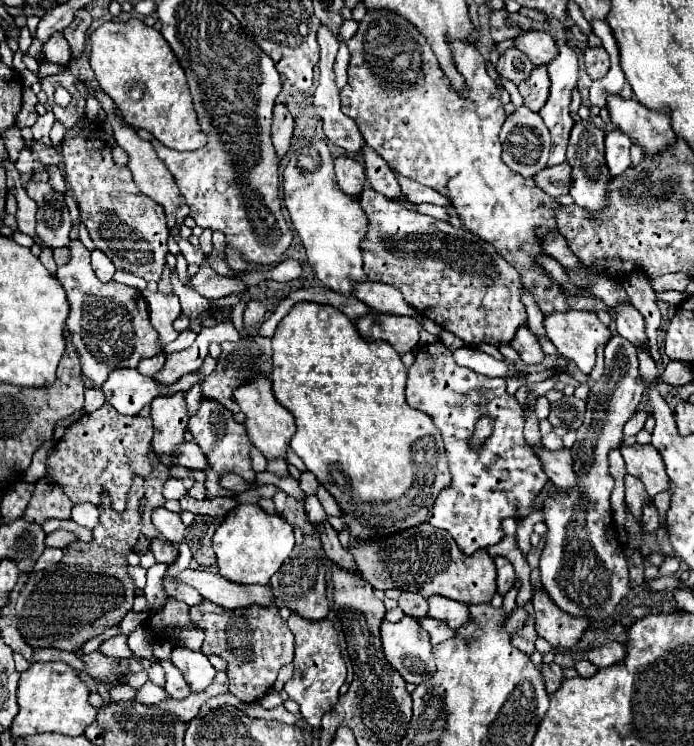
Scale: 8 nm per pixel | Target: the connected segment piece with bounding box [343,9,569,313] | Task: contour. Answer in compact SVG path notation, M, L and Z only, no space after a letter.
M383 9L367 11L365 19L359 23L357 33L347 43L351 51L347 93L351 89L351 97L345 95L343 113L357 123L365 143L383 157L393 173L413 179L425 187L433 187L437 193L447 197L457 209L459 217L465 221L465 229L491 243L495 251L521 273L523 287L527 287L527 291L537 299L543 313L567 311L567 299L561 289L551 285L551 281L543 273L535 271L539 269L539 265L533 261L535 255L543 253L539 239L535 237L535 227L555 229L553 211L559 207L559 203L555 203L553 197L545 195L533 179L521 179L519 175L513 175L509 167L505 167L505 163L501 161L499 143L499 131L505 123L505 111L499 99L499 89L487 75L485 59L473 45L457 39L449 39L449 45L455 53L455 67L465 79L463 95L459 95L451 87L451 81L441 71L425 37L407 19Z

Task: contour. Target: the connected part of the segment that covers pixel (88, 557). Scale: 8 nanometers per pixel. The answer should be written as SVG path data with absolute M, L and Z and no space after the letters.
M143 477L133 479L133 487L129 491L127 497L127 507L123 513L117 513L111 509L111 503L101 503L99 513L99 525L97 525L97 533L95 539L91 543L81 543L77 541L75 547L67 547L65 549L65 561L67 563L59 563L53 567L53 571L49 573L31 573L27 583L23 585L19 599L17 599L17 629L23 635L25 643L31 645L33 649L41 649L41 647L49 647L49 649L59 649L59 651L79 651L83 647L83 643L87 643L89 639L101 635L105 629L117 625L123 621L123 617L131 611L133 601L135 601L135 585L127 575L127 553L133 551L139 533L141 533L141 513L139 513L139 505L141 505L141 497L145 493L143 489Z

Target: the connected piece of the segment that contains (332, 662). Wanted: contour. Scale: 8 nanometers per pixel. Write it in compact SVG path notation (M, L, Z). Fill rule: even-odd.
M291 613L289 617L289 627L295 635L295 673L293 677L285 683L285 691L289 699L299 703L303 719L313 727L321 727L321 717L331 711L339 699L339 687L345 683L345 661L341 657L341 647L339 647L339 637L329 619L321 621L305 621L301 615Z

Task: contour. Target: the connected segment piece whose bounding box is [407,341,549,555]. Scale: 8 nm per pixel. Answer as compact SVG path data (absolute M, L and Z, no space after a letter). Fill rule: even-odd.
M435 341L421 347L415 353L415 363L407 371L407 403L413 409L429 413L437 429L443 433L445 451L447 451L447 459L449 459L451 475L453 475L453 485L449 487L449 491L441 491L441 495L437 497L429 523L437 529L449 531L465 555L473 555L479 549L487 549L499 543L505 537L501 529L501 521L507 517L513 517L517 521L525 519L533 509L535 497L541 493L541 489L549 481L541 469L541 461L533 455L531 447L527 445L523 437L521 405L517 403L513 395L507 393L505 379L479 375L467 367L459 367L453 359L453 353L441 341ZM487 415L495 419L493 435L485 441L485 445L479 451L473 451L469 447L469 437L475 431L475 421Z

